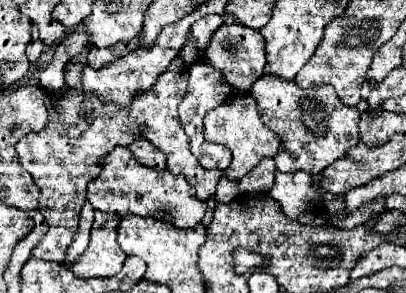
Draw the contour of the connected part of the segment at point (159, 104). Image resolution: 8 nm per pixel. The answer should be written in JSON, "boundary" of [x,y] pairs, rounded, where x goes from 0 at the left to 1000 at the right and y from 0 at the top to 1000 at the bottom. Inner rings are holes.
{"boundary":[[[192,205],[163,218],[158,294],[113,334],[113,437],[94,457],[69,457],[44,485],[49,560],[79,594],[89,635],[99,642],[94,717],[123,771],[103,826],[84,846],[79,874],[128,894],[158,887],[163,853],[192,792],[192,730],[212,689],[214,628],[246,594],[246,546],[281,512],[281,498],[320,498],[340,471],[374,485],[409,526],[409,573],[433,601],[458,601],[468,635],[483,642],[483,669],[493,683],[527,669],[547,601],[542,580],[502,580],[488,567],[488,546],[468,519],[463,464],[438,410],[438,355],[463,300],[463,218],[453,205],[424,205],[419,232],[384,273],[374,307],[340,321],[340,334],[330,334],[310,375],[291,375],[291,362],[232,362],[232,375],[212,375],[212,334],[202,334],[202,225],[207,218]]]}

